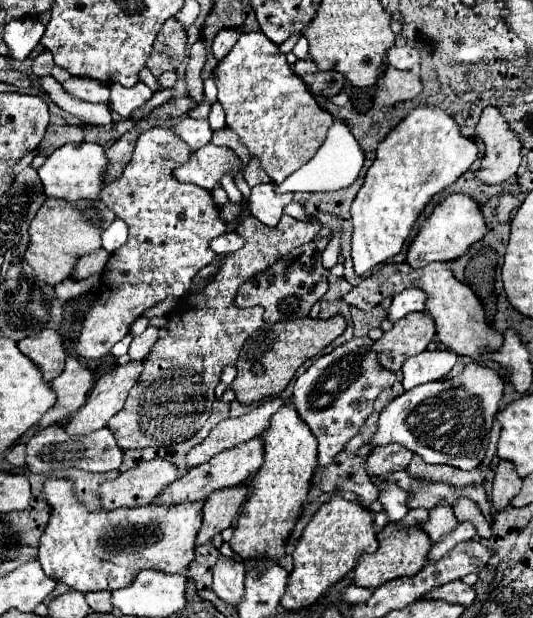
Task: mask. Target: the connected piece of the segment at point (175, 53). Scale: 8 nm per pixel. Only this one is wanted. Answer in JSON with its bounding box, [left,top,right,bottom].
[148,16,186,76]

